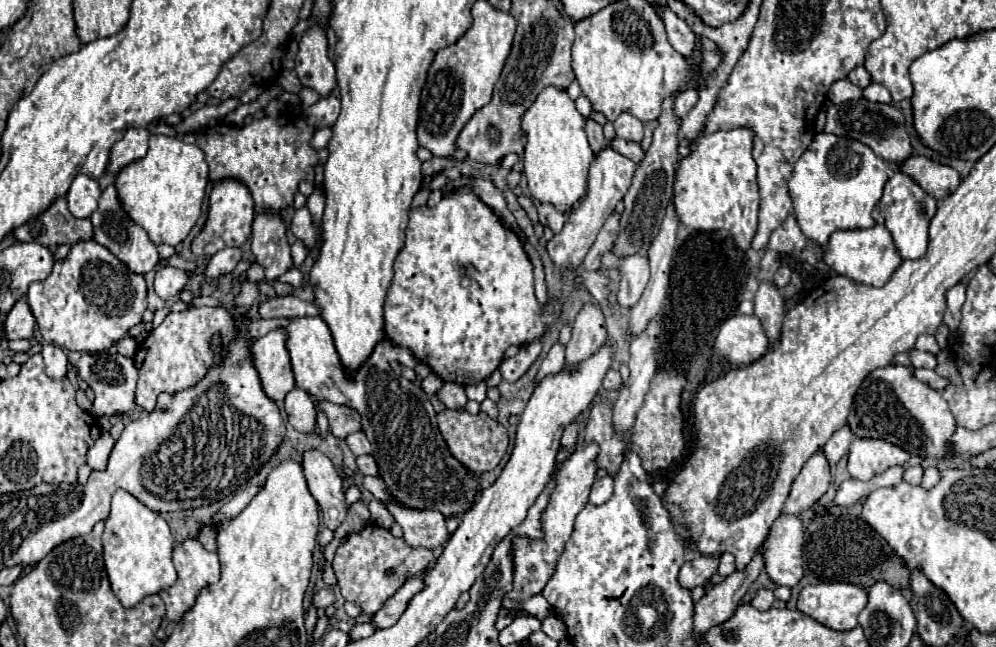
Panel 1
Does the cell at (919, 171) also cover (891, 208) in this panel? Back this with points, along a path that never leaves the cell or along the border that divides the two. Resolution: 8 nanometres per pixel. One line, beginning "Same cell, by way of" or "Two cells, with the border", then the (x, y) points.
Two cells, with the border (899, 169), (904, 175), (908, 175), (910, 179), (918, 183), (928, 195), (932, 195), (938, 201)

